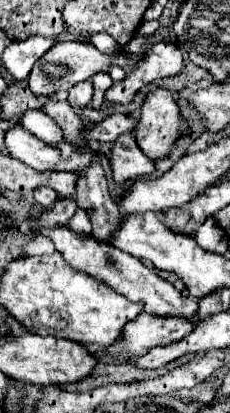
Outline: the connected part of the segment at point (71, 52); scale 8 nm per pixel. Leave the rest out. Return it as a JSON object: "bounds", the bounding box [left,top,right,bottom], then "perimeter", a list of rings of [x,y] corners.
{"bounds":[28,41,130,95],"perimeter":[[[66,41],[66,43],[56,43],[52,45],[32,67],[30,77],[28,77],[28,87],[36,95],[52,95],[56,91],[68,91],[80,81],[92,79],[94,73],[98,71],[108,71],[110,65],[120,65],[128,67],[130,65],[130,55],[120,53],[120,55],[104,55],[100,53],[92,43],[78,43],[78,41]]]}

